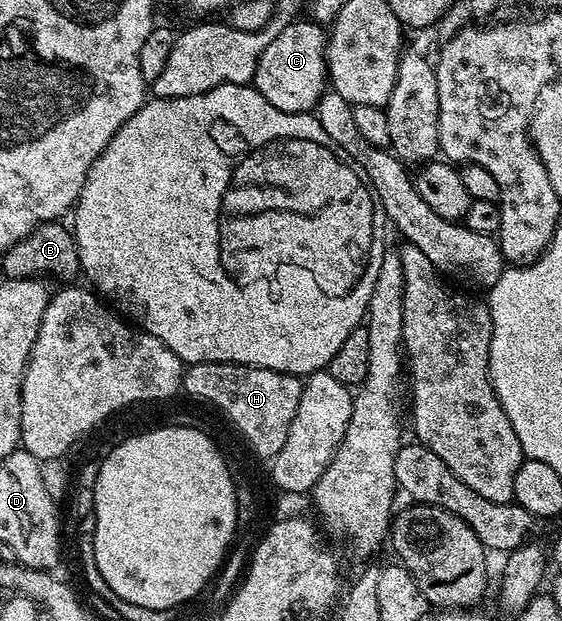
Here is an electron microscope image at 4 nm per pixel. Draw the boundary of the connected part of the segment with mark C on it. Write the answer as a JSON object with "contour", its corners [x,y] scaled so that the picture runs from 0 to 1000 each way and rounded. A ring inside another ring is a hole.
{"contour":[[[532,29],[507,40],[500,55],[493,55],[493,61],[472,74],[472,87],[464,87],[457,100],[452,142],[486,164],[493,177],[552,182],[585,135],[582,60],[577,40],[552,29]]]}

